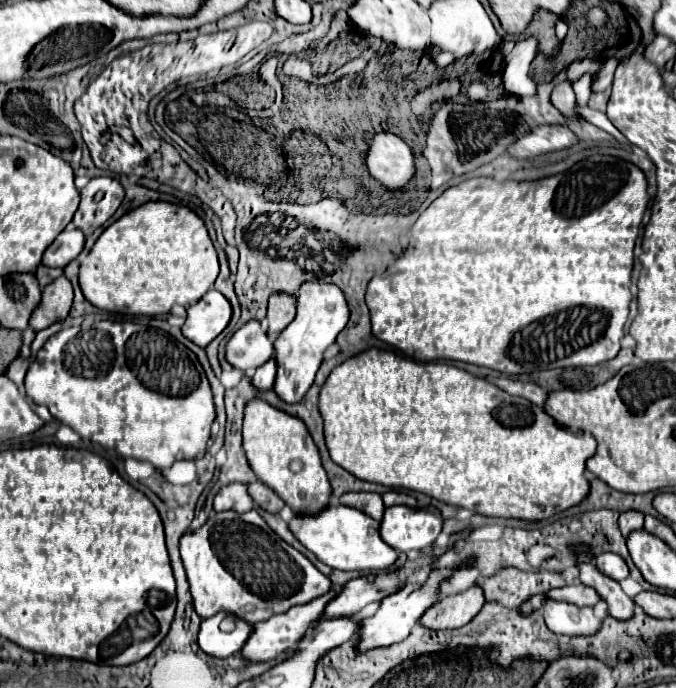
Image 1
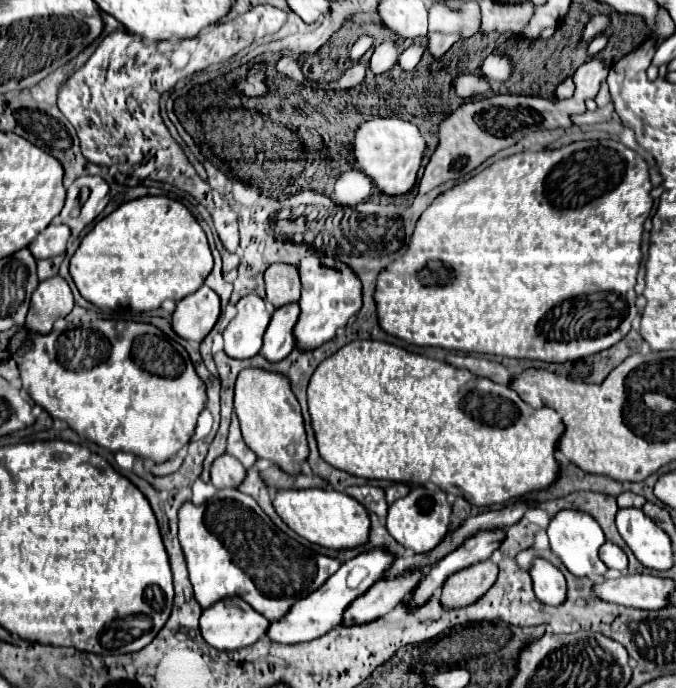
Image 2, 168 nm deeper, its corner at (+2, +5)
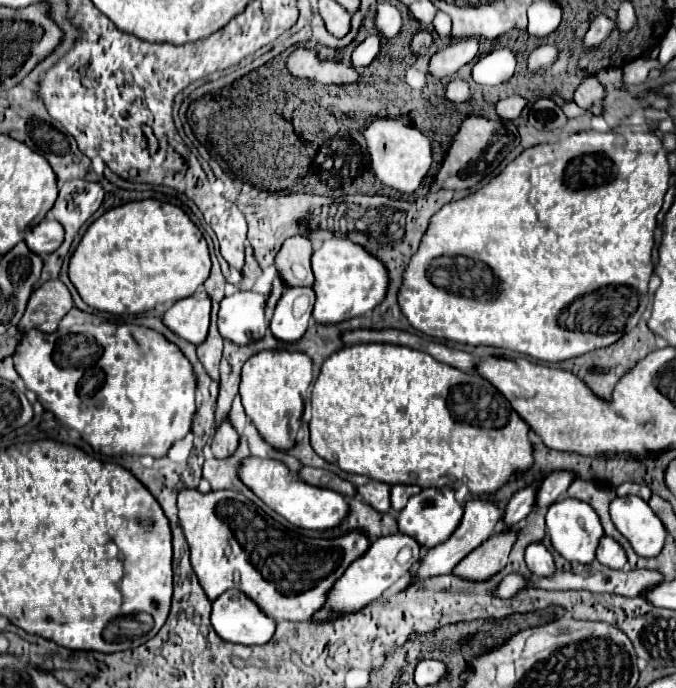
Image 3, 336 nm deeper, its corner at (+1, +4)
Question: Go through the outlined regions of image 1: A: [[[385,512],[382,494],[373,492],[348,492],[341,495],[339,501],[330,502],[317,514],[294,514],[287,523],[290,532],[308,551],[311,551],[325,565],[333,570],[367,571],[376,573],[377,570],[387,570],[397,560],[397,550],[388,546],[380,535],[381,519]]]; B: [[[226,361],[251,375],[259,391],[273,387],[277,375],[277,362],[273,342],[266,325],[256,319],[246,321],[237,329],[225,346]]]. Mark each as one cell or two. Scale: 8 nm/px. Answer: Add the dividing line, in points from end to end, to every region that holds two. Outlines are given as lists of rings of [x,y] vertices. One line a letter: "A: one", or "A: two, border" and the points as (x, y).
A: two, border (337, 503), (357, 508), (380, 522)
B: two, border (274, 356), (261, 364), (251, 375)

